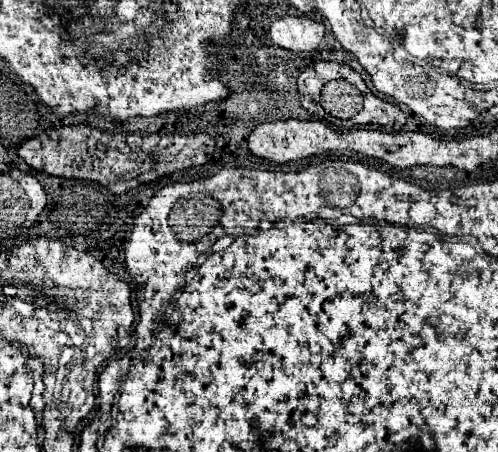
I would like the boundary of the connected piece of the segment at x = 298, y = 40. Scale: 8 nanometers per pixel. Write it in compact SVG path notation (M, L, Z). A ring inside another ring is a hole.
M320 14L284 16L272 22L270 38L276 46L290 52L310 52L324 38L324 24Z

